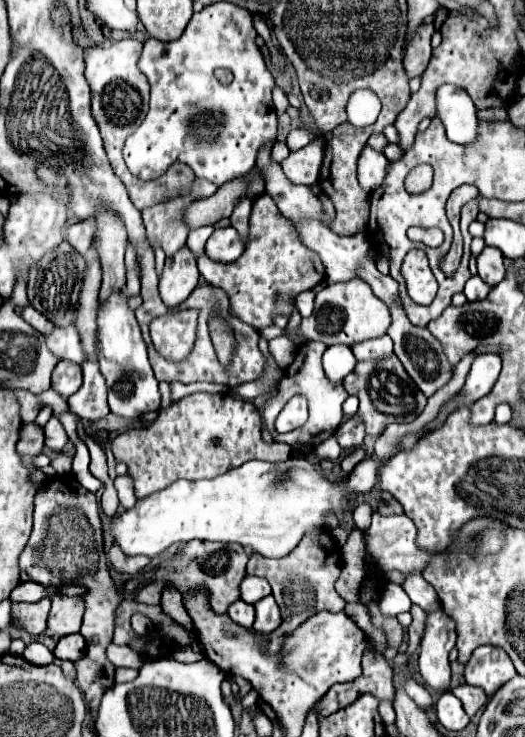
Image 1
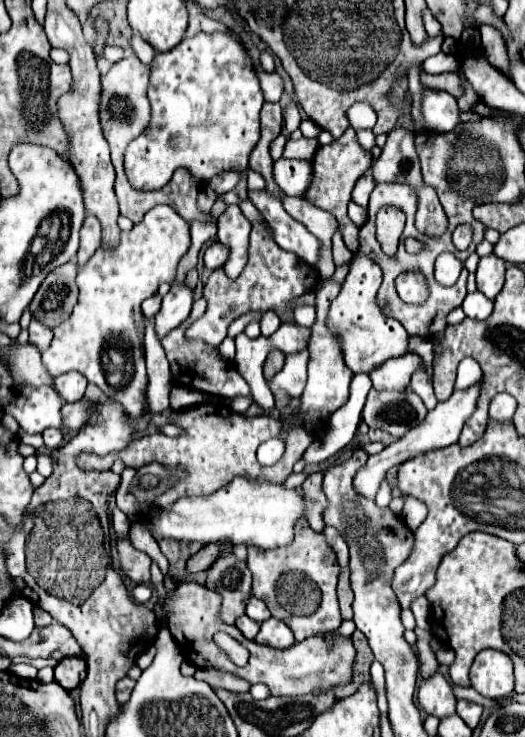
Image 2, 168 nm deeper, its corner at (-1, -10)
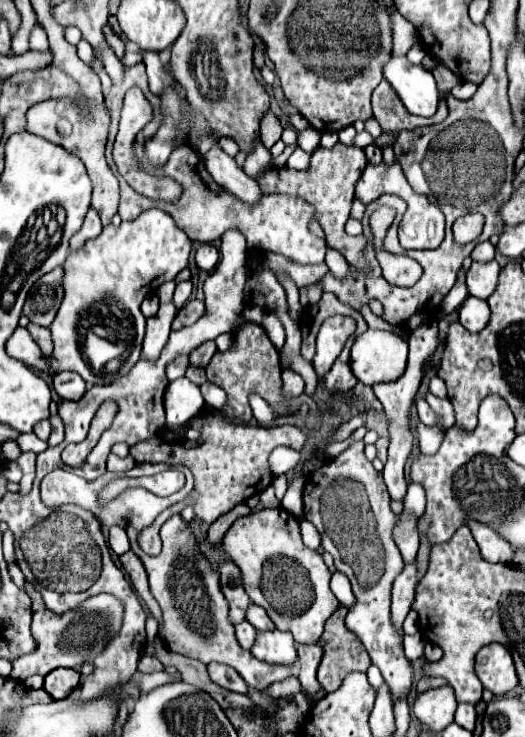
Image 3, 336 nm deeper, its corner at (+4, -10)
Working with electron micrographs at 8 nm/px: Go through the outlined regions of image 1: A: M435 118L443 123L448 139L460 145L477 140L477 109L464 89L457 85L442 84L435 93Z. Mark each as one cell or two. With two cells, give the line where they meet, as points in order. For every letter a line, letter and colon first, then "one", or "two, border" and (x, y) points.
A: one

